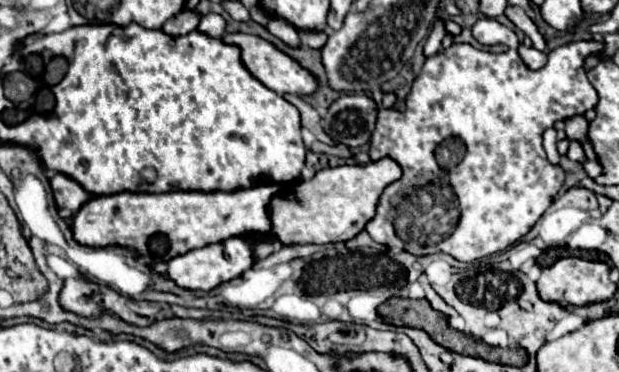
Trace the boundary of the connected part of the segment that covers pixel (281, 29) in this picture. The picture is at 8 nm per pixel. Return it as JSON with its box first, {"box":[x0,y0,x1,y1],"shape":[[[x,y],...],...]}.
{"box":[267,18,301,48],"shape":[[[271,18],[269,24],[267,24],[267,30],[269,30],[275,38],[279,38],[283,44],[287,44],[287,46],[291,46],[291,48],[301,48],[301,40],[299,40],[297,30],[295,30],[291,24],[287,24],[285,20]]]}

